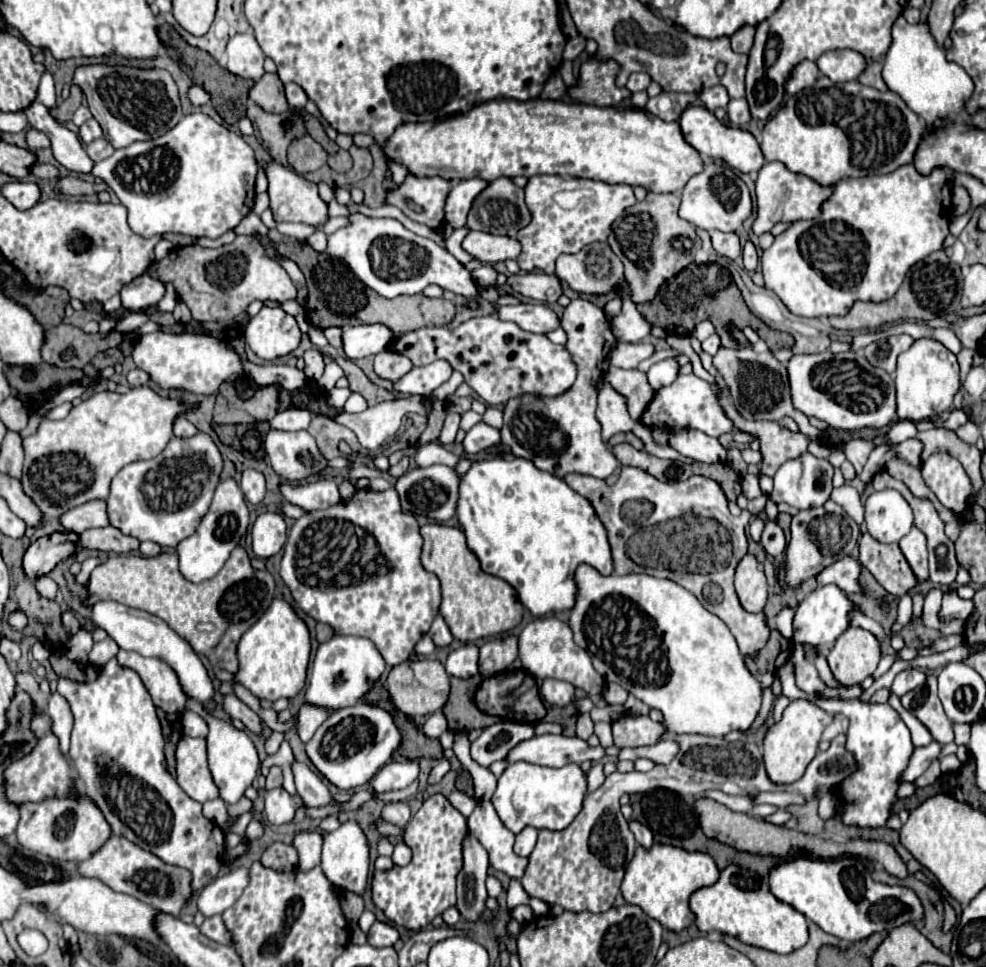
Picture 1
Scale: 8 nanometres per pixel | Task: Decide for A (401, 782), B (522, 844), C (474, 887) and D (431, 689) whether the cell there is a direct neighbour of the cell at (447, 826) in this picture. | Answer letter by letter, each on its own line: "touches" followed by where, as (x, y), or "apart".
A: apart
B: apart
C: touches (460, 867)
D: apart

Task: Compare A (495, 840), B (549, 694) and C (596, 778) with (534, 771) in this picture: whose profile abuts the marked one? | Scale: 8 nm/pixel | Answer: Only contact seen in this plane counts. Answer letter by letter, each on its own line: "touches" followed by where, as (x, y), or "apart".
A: touches (500, 818)
B: apart
C: touches (586, 782)

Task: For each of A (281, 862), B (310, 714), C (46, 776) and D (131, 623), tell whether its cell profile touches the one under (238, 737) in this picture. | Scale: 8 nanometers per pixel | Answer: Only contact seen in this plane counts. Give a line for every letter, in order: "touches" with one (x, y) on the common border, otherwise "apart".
A: apart
B: apart
C: apart
D: touches (201, 704)

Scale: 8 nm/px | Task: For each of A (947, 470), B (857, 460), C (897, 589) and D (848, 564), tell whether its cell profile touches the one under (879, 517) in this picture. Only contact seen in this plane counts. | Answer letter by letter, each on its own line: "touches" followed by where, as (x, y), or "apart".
A: apart
B: apart
C: touches (879, 540)
D: apart

